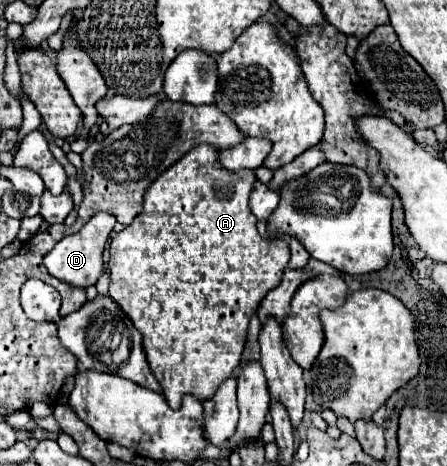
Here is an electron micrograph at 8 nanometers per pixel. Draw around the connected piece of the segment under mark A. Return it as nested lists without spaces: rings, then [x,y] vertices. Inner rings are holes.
[[[202,143],[198,147],[194,147],[192,151],[188,151],[180,161],[176,161],[172,167],[168,167],[164,173],[160,173],[146,189],[144,193],[144,209],[142,213],[134,219],[132,225],[124,227],[120,233],[116,233],[110,241],[110,261],[108,261],[108,273],[110,273],[110,295],[112,299],[116,299],[120,303],[120,307],[124,309],[124,313],[132,319],[134,327],[142,333],[142,343],[144,343],[144,353],[146,359],[150,363],[152,373],[156,375],[164,397],[168,399],[170,407],[176,409],[180,407],[180,401],[186,393],[192,393],[196,397],[204,397],[210,399],[216,391],[216,387],[228,377],[232,375],[232,371],[240,365],[242,361],[242,351],[244,351],[244,339],[246,339],[246,331],[248,331],[248,321],[252,317],[252,313],[256,311],[256,307],[260,305],[260,301],[264,299],[264,295],[276,287],[276,283],[280,283],[280,275],[284,273],[288,259],[290,259],[290,247],[284,239],[264,239],[260,237],[258,229],[256,229],[256,219],[250,211],[248,199],[250,193],[254,191],[256,185],[256,173],[252,169],[244,169],[238,173],[232,173],[228,169],[224,169],[220,165],[218,159],[220,151],[208,143]]]

